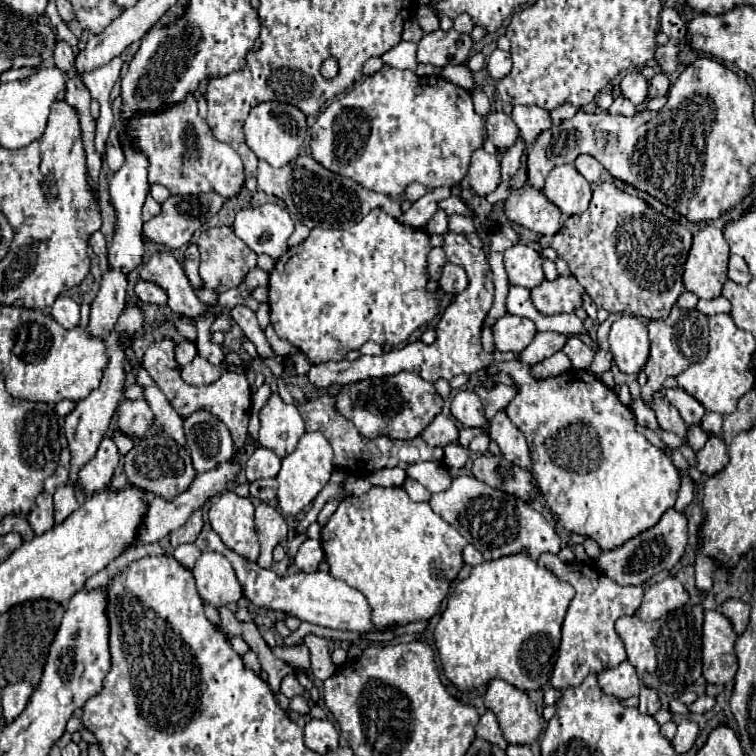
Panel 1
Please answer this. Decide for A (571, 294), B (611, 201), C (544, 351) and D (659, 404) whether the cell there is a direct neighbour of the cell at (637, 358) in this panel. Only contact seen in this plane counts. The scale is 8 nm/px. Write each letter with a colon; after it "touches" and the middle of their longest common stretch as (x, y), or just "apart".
A: apart
B: touches (630, 314)
C: apart
D: apart

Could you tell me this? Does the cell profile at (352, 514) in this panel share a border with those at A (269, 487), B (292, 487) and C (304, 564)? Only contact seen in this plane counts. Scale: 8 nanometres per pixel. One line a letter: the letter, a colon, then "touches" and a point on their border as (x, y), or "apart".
A: apart
B: apart
C: touches (321, 546)

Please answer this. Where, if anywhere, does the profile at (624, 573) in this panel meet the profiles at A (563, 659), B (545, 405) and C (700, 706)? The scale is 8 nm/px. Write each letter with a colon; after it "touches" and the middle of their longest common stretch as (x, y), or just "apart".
A: touches (614, 580)
B: touches (640, 533)
C: apart

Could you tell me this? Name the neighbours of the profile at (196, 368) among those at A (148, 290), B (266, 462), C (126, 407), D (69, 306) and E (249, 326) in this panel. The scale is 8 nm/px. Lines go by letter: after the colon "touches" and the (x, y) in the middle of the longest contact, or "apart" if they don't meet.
A: apart
B: apart
C: apart
D: apart
E: apart

